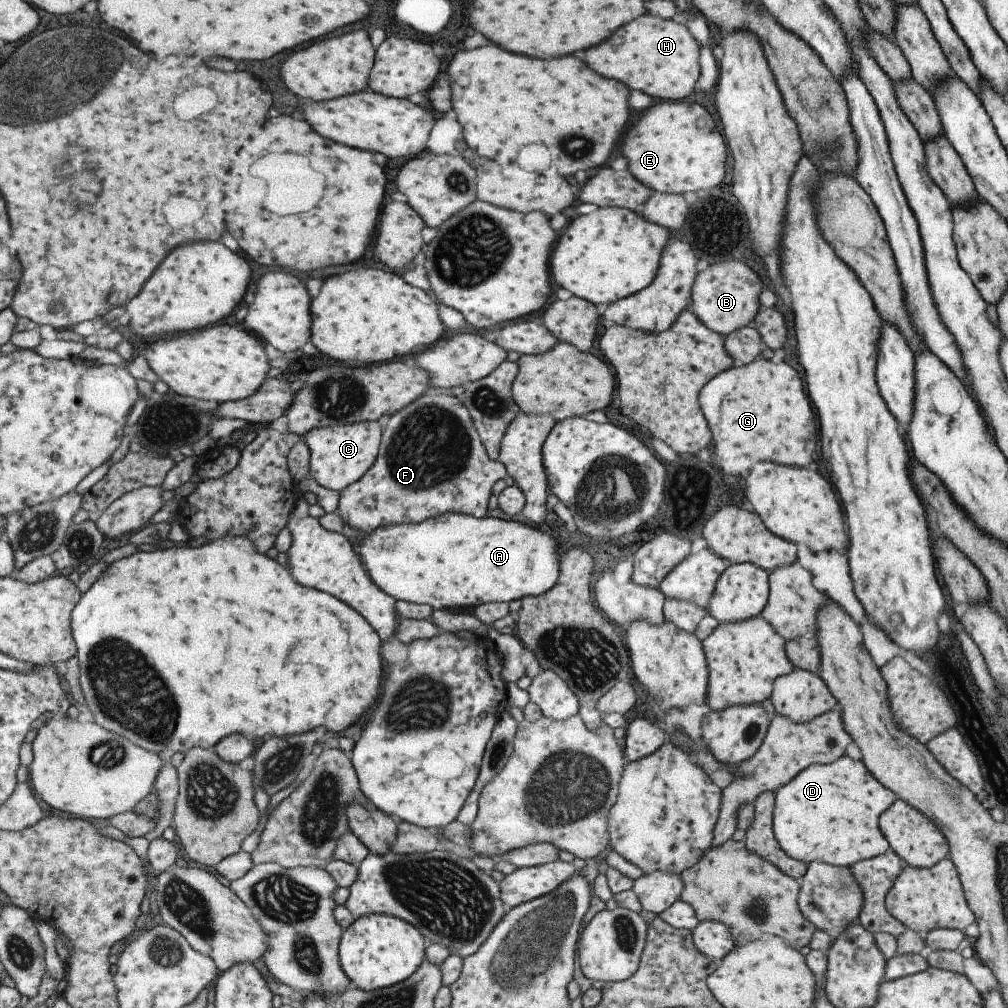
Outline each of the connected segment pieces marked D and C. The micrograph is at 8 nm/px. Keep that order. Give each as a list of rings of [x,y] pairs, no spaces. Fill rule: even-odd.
[[[847,756],[826,764],[811,764],[789,782],[779,786],[774,793],[774,806],[771,812],[772,834],[777,845],[789,858],[809,863],[812,861],[832,866],[849,867],[855,862],[874,858],[889,850],[888,843],[878,828],[881,812],[893,804],[896,795],[881,786],[865,764],[853,762]]]
[[[376,421],[355,422],[338,426],[313,428],[303,436],[309,448],[309,477],[329,490],[341,492],[356,482],[373,465],[378,454],[382,429]]]

